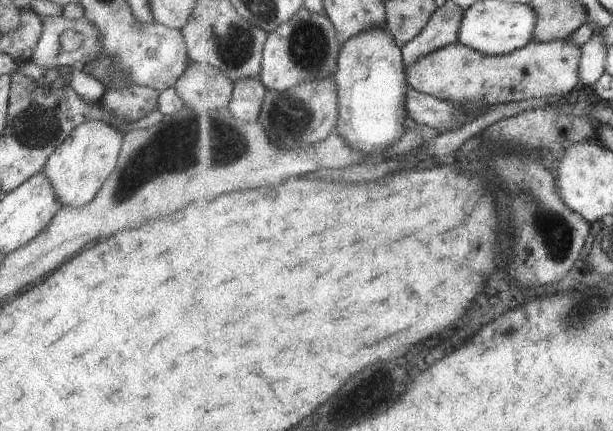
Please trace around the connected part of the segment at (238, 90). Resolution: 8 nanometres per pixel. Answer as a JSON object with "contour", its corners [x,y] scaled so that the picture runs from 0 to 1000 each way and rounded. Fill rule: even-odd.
{"contour":[[[424,181],[405,183],[405,188],[388,186],[380,195],[380,227],[372,248],[374,255],[393,283],[416,283],[426,267],[436,202]]]}

